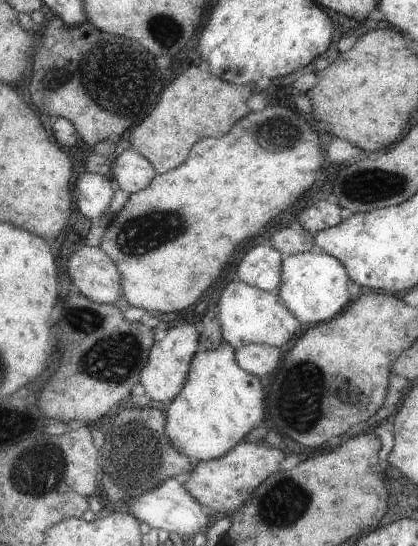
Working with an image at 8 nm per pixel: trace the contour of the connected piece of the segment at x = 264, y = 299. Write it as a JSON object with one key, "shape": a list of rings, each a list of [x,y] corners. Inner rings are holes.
{"shape":[[[241,281],[225,285],[215,308],[218,312],[224,341],[236,349],[247,344],[283,347],[299,333],[299,318],[282,302],[278,292],[268,292]]]}

